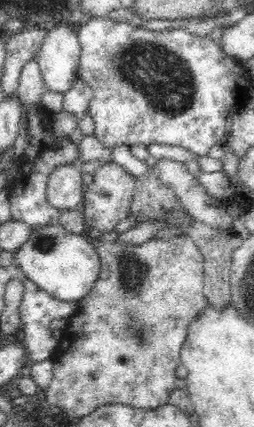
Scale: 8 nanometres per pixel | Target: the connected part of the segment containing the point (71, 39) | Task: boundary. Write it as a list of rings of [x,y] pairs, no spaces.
[[[63,22],[50,26],[35,58],[47,90],[65,94],[73,86],[81,49],[76,25]]]

